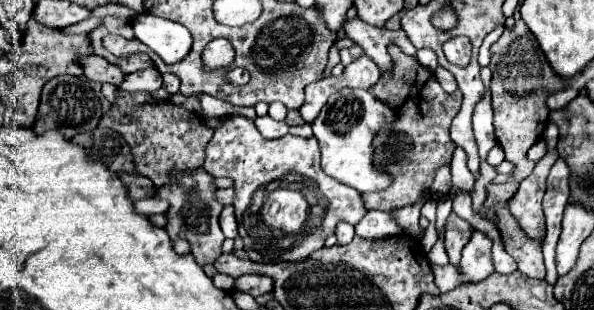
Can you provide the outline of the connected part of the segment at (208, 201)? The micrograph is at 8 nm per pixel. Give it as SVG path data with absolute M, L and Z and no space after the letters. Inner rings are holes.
M198 167L196 171L184 171L184 175L170 175L168 183L164 187L154 187L154 197L166 199L170 203L166 211L166 227L164 231L170 235L170 239L186 239L192 247L192 255L198 265L212 265L222 255L222 243L224 235L218 225L220 211L224 205L216 197L218 187L214 185L214 177L204 171L204 167Z

